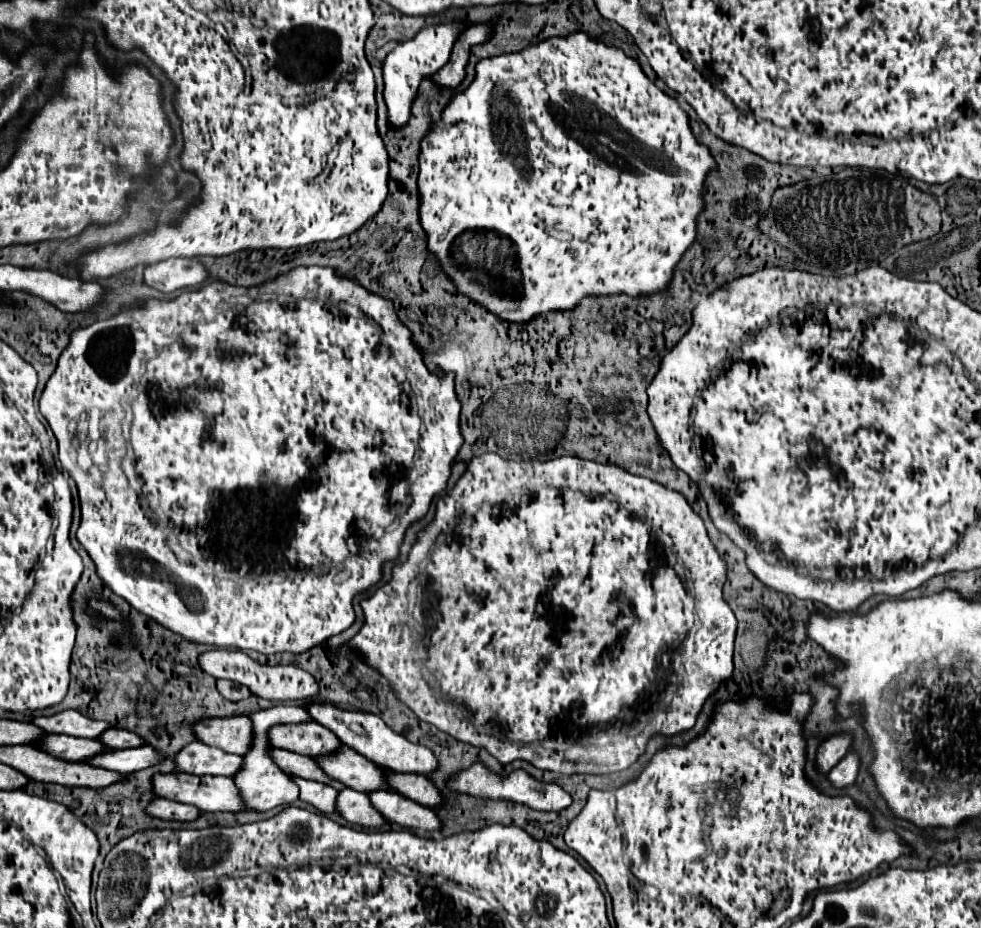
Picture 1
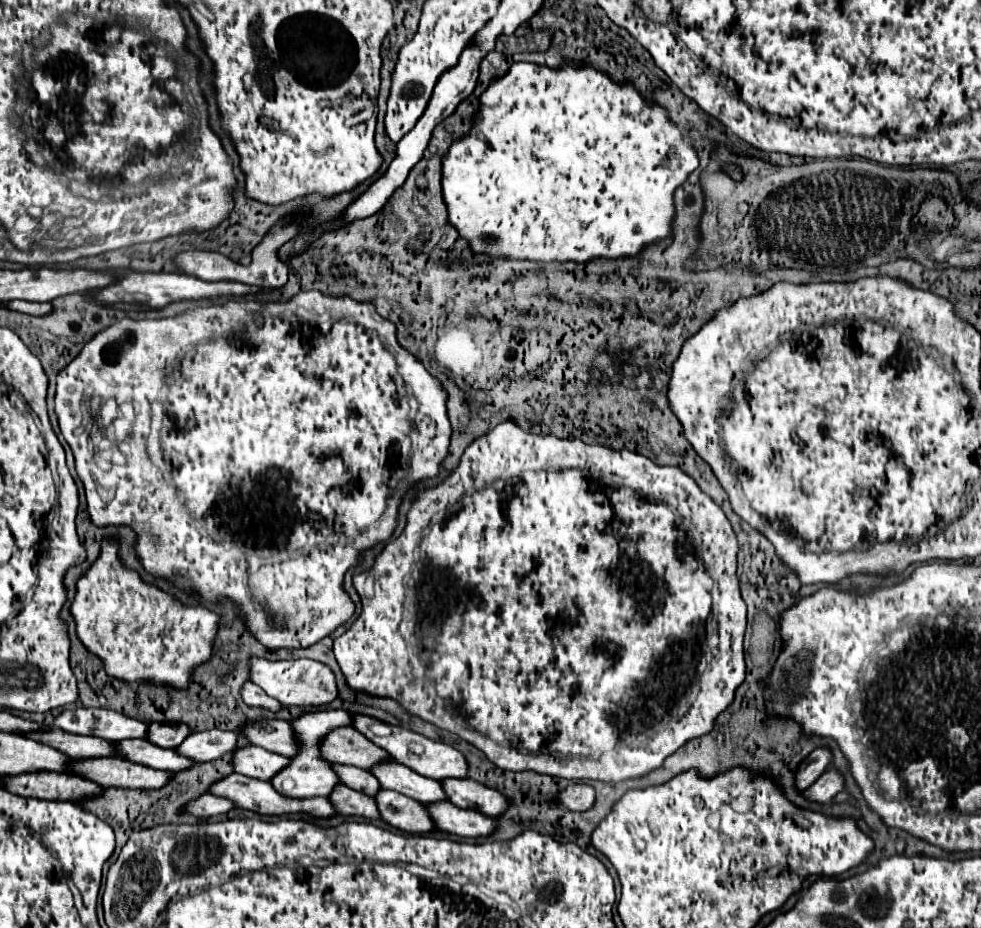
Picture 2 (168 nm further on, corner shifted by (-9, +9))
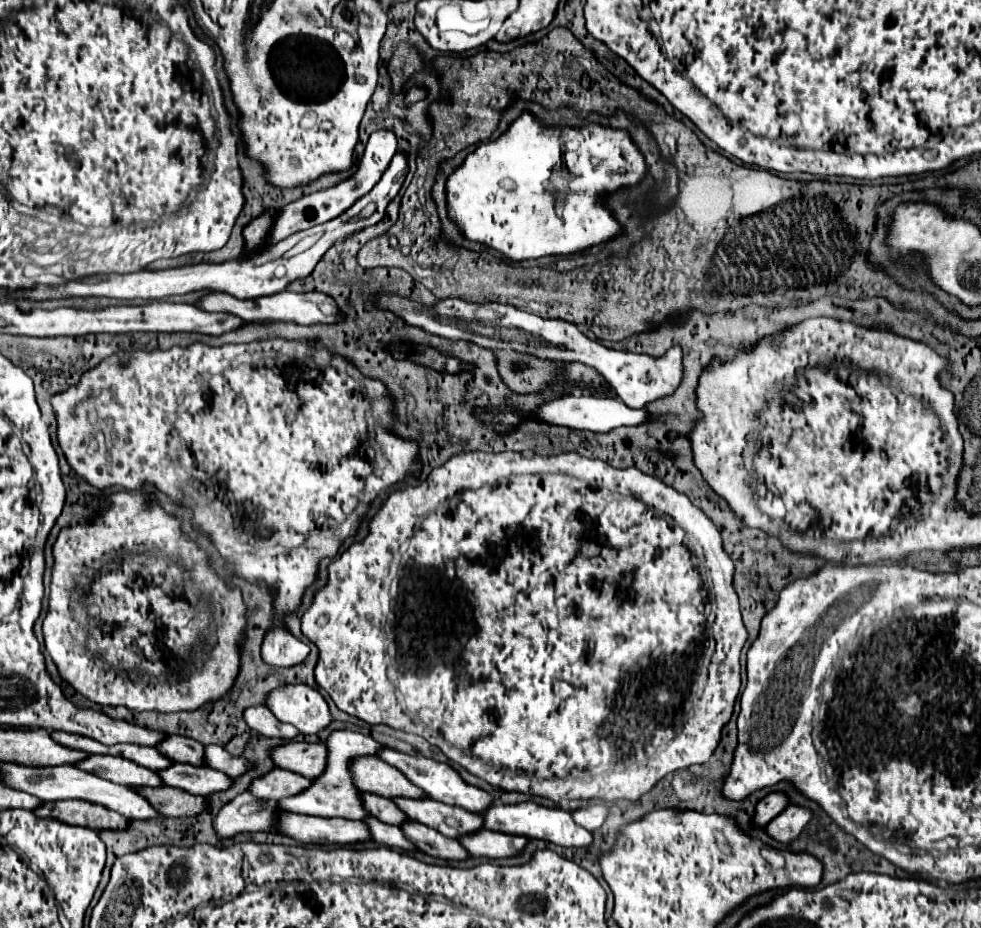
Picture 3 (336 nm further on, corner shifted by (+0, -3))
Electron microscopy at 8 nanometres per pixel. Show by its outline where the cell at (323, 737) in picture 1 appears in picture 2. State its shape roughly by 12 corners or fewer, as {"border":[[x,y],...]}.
{"border":[[352,726],[330,730],[322,756],[368,770],[388,758]]}

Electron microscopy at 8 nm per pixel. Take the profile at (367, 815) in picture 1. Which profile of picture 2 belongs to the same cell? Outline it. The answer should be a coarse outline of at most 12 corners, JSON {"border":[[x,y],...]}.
{"border":[[378,790],[380,818],[412,834],[434,830],[420,802]]}

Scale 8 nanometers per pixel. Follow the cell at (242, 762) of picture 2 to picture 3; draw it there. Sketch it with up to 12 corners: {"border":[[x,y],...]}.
{"border":[[275,768],[257,778],[249,792],[257,798],[281,800],[301,794],[309,778]]}

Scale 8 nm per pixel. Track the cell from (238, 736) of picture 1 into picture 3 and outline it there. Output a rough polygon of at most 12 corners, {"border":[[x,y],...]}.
{"border":[[291,742],[273,748],[279,768],[319,778],[327,746]]}

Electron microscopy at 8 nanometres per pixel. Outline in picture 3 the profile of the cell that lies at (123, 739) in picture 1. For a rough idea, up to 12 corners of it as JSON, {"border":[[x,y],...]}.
{"border":[[187,736],[157,746],[173,762],[205,766],[205,746]]}

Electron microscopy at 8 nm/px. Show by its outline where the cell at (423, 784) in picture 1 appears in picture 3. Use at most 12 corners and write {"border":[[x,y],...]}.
{"border":[[495,804],[485,828],[587,848],[593,834],[561,808]]}

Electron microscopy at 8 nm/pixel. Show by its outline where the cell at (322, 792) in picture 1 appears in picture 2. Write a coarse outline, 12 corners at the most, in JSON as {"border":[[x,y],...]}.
{"border":[[344,784],[330,794],[342,816],[380,818],[374,798]]}

